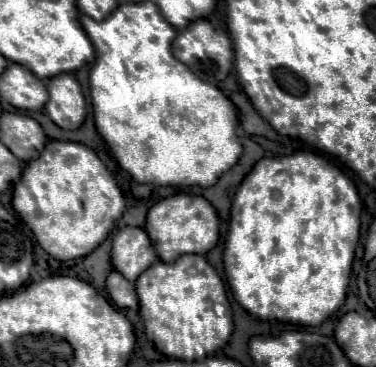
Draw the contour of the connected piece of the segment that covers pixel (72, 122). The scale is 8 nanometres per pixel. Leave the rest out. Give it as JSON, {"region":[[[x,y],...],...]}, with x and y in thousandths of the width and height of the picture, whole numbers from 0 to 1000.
{"region":[[[157,202],[125,218],[130,278],[120,289],[136,327],[173,354],[205,354],[226,327],[226,267],[215,234],[189,202]]]}

